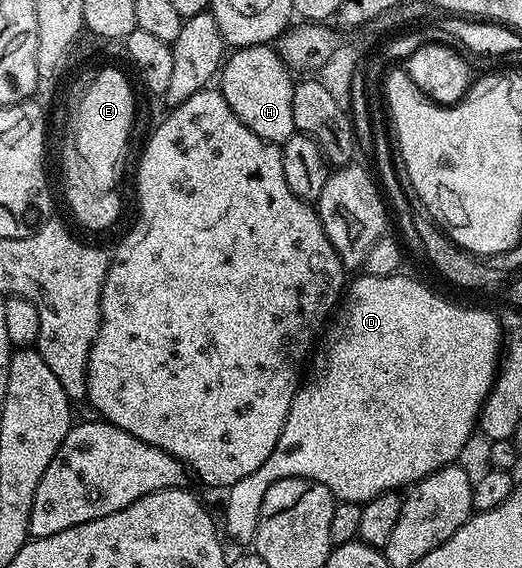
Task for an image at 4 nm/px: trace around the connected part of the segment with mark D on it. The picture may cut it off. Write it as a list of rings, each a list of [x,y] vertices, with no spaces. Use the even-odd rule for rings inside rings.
[[[403,273],[393,275],[359,274],[359,279],[351,278],[344,291],[344,298],[337,312],[338,324],[334,331],[327,330],[326,351],[313,352],[308,363],[308,370],[294,395],[292,405],[288,409],[288,417],[284,421],[284,429],[280,433],[280,441],[276,441],[276,449],[264,461],[260,475],[266,481],[275,483],[281,479],[315,479],[320,485],[328,485],[335,500],[344,503],[364,504],[372,497],[385,491],[398,491],[409,488],[428,477],[436,469],[453,464],[454,459],[466,447],[470,434],[475,434],[478,414],[482,412],[484,401],[494,384],[494,376],[500,366],[500,352],[504,347],[504,327],[490,311],[477,311],[474,307],[461,307],[458,303],[449,303],[446,299],[434,295],[430,287],[425,287],[418,279],[409,279]]]

